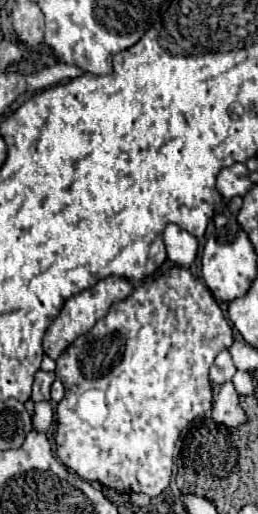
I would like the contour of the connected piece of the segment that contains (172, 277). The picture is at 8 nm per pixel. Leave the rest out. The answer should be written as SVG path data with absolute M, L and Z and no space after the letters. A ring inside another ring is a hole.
M172 266L164 274L142 282L128 298L116 302L92 330L78 336L56 362L56 376L66 388L62 402L56 406L56 450L62 464L80 478L118 492L144 492L150 498L160 496L172 478L178 436L190 420L202 416L212 406L208 368L214 356L230 346L232 328L208 286L194 278L188 268ZM90 388L106 394L108 418L100 426L90 426L76 414L80 394Z

